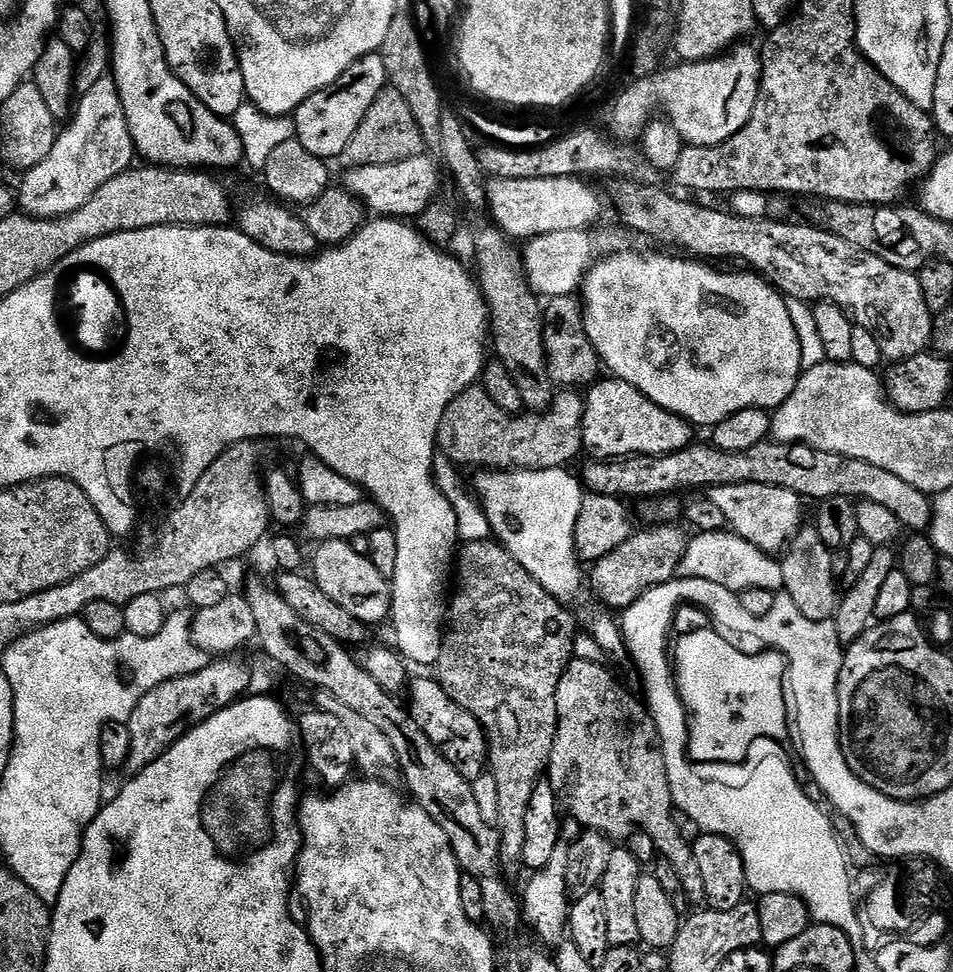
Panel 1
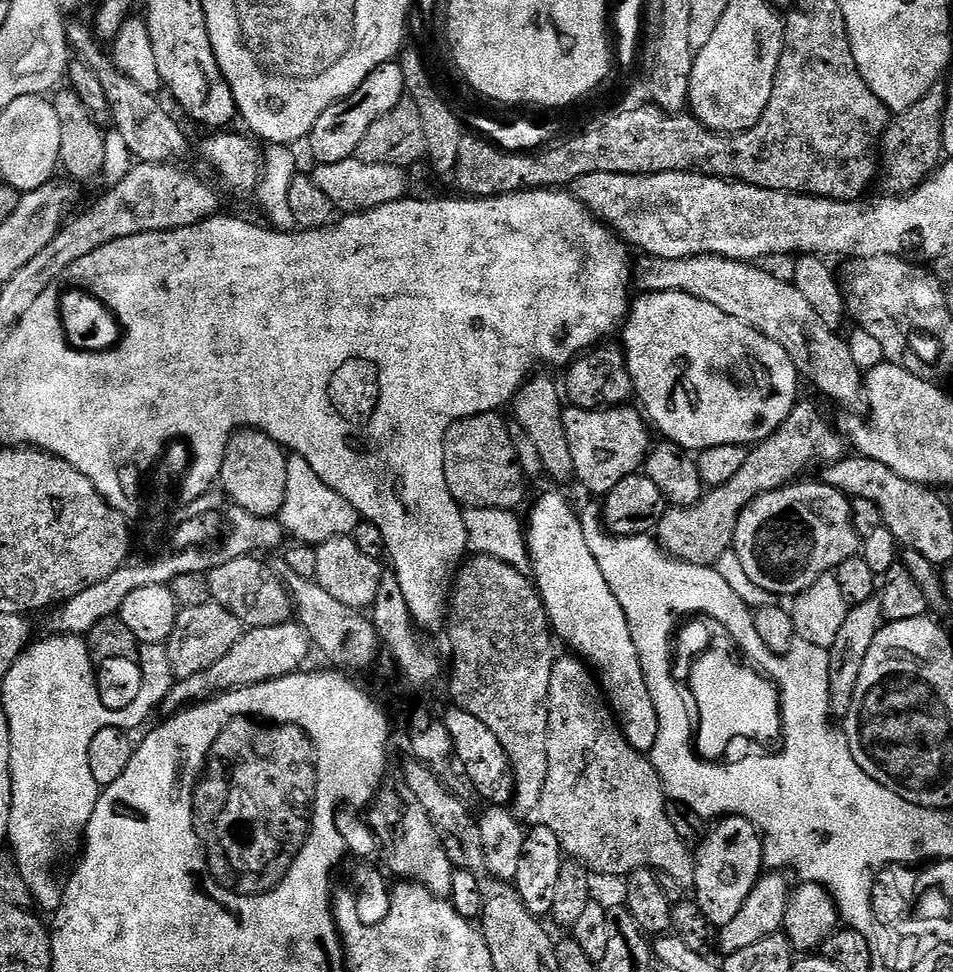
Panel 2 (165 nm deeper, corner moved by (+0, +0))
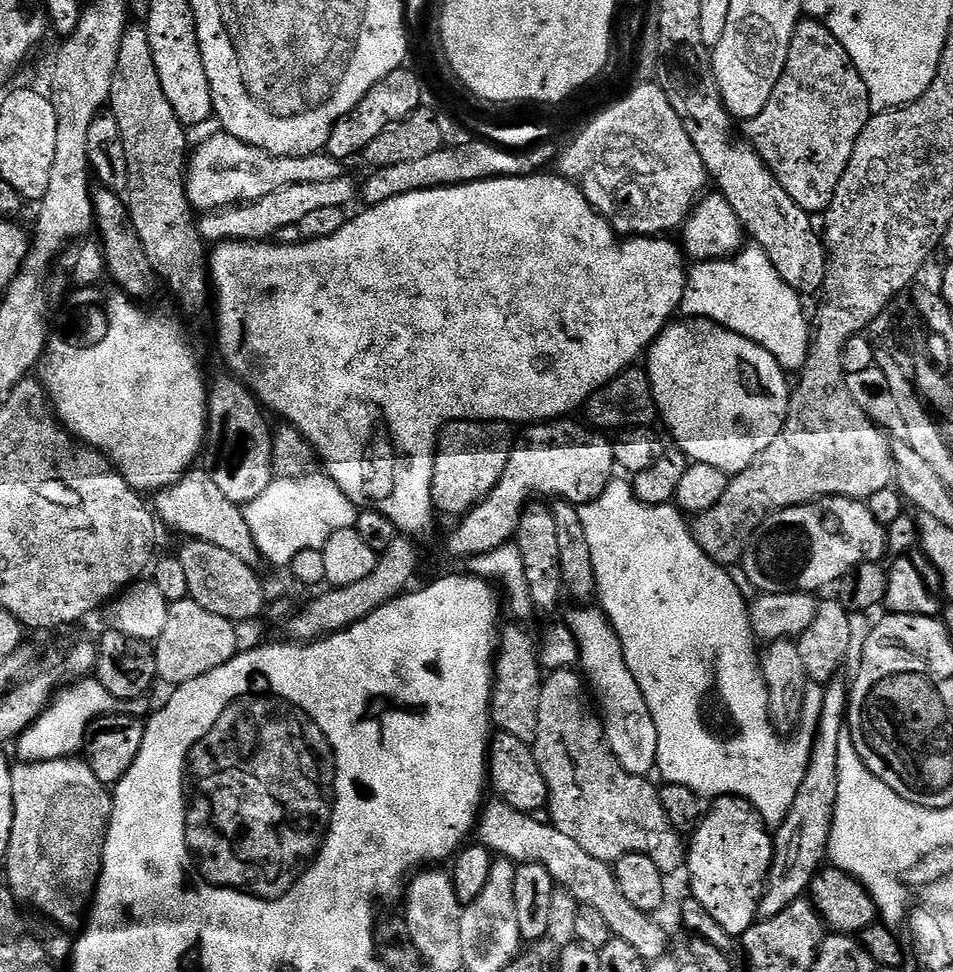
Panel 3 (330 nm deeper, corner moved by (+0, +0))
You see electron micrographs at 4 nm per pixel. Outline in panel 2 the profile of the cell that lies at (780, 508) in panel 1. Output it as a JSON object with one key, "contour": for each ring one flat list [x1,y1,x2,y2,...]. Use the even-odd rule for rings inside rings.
{"contour":[[793,482,787,488,756,496,742,510,736,527,734,551,744,562,747,577,755,586,760,586,762,590,779,598,799,596,807,588,814,586,818,578,829,575,843,560,857,555,862,544,862,538,854,530,851,499,829,484,804,483]]}

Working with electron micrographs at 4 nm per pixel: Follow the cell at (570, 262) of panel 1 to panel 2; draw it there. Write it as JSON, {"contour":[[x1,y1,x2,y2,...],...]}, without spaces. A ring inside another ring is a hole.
{"contour":[[641,255,640,261,635,261,634,264,634,284,640,287,641,293,645,292,681,292,682,294,690,294,694,298,702,298,702,302,710,302,710,306,718,306,718,310,722,310,722,314,730,314,730,318,738,318,738,322,746,322,746,326,750,326,754,330,758,330,762,334,766,334,766,338,770,338,770,342,778,342,778,346,782,346,782,350,786,350,786,354,790,354,790,362,794,362,797,373,801,377,804,376,821,392,824,396,829,396,836,404,841,404,844,408,852,408,848,410,860,410,866,404,866,384,862,379,862,370,854,362,853,355,850,354,850,346,847,339,841,335,839,331,830,326,826,326,826,322,822,322,822,318,818,318,818,313,810,306,810,302,806,302,806,298,802,298,802,294,798,294,795,283,784,280,779,280,772,272,767,272,766,269,760,268,764,266,757,266,752,262,745,262,743,260,731,260,730,258,722,258,721,256,691,256,690,258,658,258,657,256]]}

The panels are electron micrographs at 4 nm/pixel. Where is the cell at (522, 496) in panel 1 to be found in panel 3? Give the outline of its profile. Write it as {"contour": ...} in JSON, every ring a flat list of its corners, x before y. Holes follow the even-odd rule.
{"contour":[[576,606,566,620,566,627,572,631,580,651,579,671,598,709,610,750,614,758,618,758,622,770,635,776,651,777,657,771,658,730,654,730,650,706,646,706,646,698,642,698,642,690,638,690,638,682,634,682,634,674,630,674,630,666,626,666,622,642,612,623,599,607,588,607,592,606]]}

